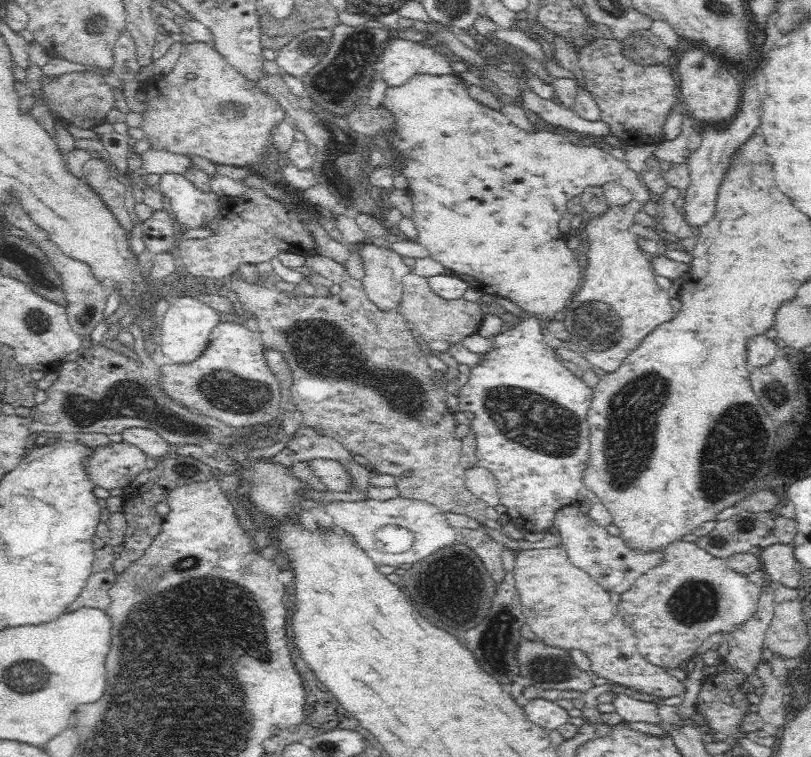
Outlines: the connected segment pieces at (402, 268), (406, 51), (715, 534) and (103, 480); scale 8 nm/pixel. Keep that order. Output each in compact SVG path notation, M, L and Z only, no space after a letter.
M370 243L362 246L358 253L364 265L362 284L368 300L378 310L397 310L403 295L401 276L410 271L402 256L391 248Z
M394 38L378 51L372 69L375 77L384 80L386 86L398 87L414 75L456 75L450 62L430 45Z
M740 510L727 521L716 521L712 532L700 536L696 543L722 560L735 552L749 552L759 547L760 540L772 533L772 529L757 518L758 513Z
M110 443L94 448L92 456L86 460L86 465L95 486L107 490L122 488L128 492L130 483L146 470L148 458L149 456L137 446L126 443Z

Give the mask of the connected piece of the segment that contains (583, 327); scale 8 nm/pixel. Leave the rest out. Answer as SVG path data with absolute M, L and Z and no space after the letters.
M636 200L620 207L609 207L604 215L586 218L583 224L586 238L588 238L588 252L586 252L586 268L580 286L567 300L562 311L561 319L577 336L577 348L585 362L590 362L593 369L600 369L604 373L615 372L622 364L625 356L640 344L640 341L653 328L674 318L676 312L670 305L667 291L662 289L655 280L656 273L652 267L649 255L638 246L638 236L630 229L635 225L634 217L643 206Z

